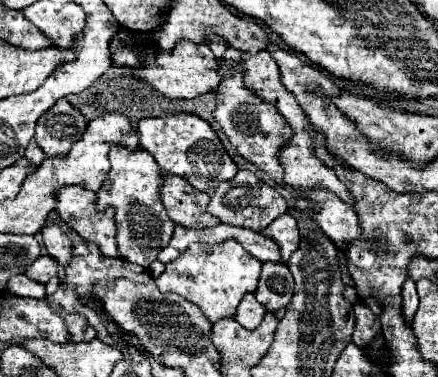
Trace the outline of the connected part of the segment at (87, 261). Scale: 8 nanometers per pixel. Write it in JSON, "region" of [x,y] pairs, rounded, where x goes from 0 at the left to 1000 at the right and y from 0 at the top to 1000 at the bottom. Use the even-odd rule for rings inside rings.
{"region":[[[178,645],[178,650],[164,655],[164,687],[160,687],[155,708],[151,708],[151,729],[137,745],[137,756],[146,767],[164,767],[192,809],[201,809],[205,820],[215,820],[219,830],[233,836],[237,851],[247,851],[251,841],[247,841],[233,798],[224,788],[215,788],[215,751],[224,751],[224,745],[265,745],[265,740],[301,740],[306,751],[342,751],[347,729],[338,724],[338,714],[329,714],[320,703],[301,703],[301,698],[292,698],[283,687],[228,682],[228,666],[210,645]]]}

